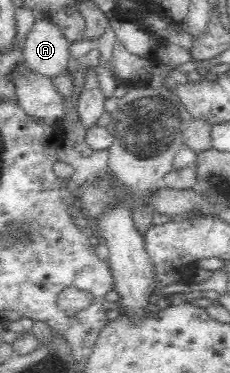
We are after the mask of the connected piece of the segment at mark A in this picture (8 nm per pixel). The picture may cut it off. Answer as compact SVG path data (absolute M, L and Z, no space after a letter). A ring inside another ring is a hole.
M35 18L22 42L21 52L33 74L51 79L68 72L69 45L51 21Z

